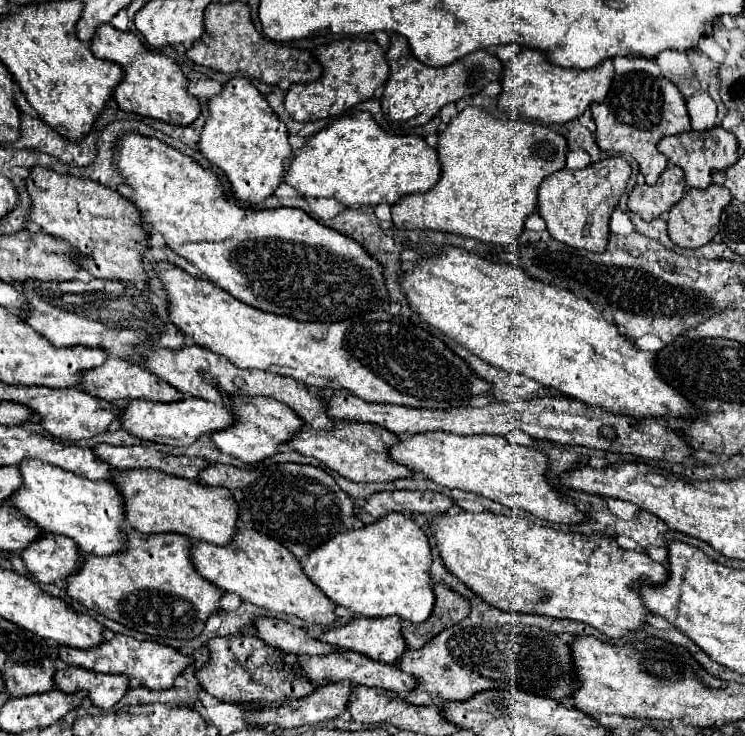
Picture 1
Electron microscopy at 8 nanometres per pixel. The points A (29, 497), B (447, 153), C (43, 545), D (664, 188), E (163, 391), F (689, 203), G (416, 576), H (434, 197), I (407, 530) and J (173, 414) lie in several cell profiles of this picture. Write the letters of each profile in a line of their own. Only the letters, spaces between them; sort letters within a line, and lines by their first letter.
A
B H
C
D
E
F
G I
J

